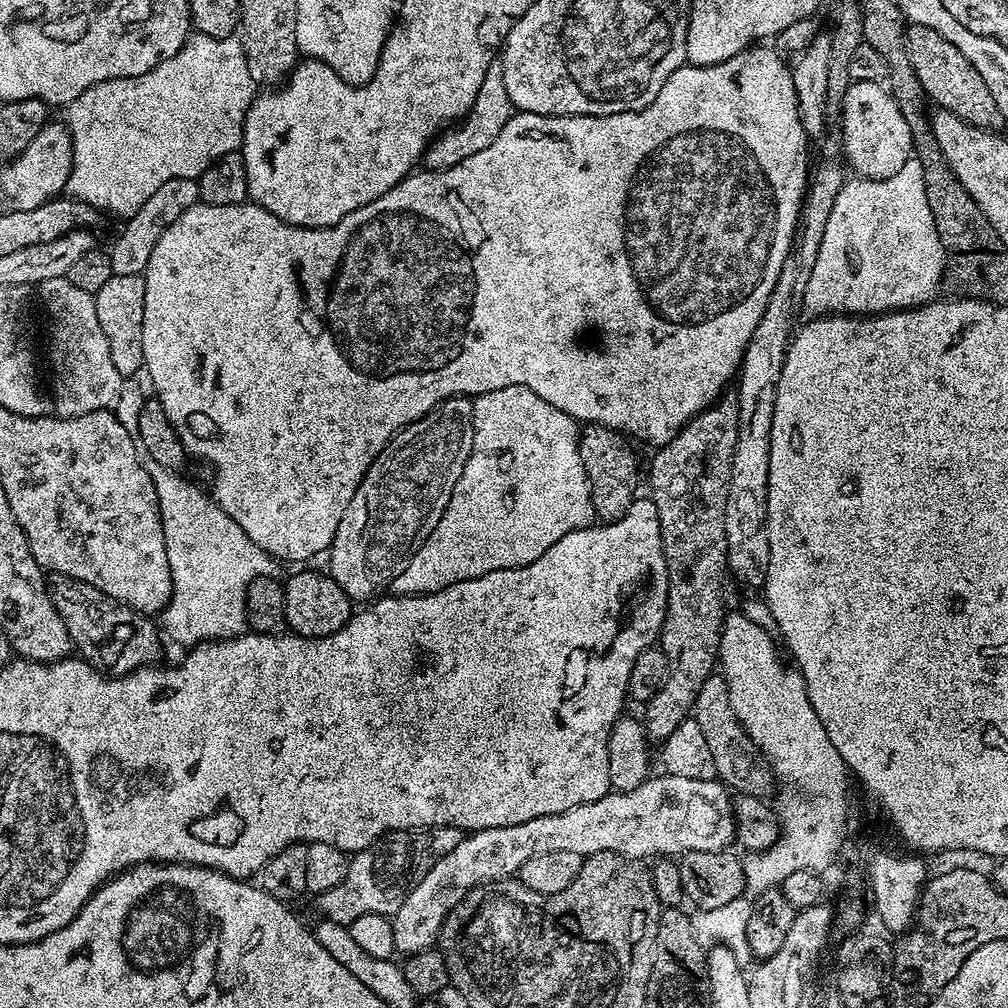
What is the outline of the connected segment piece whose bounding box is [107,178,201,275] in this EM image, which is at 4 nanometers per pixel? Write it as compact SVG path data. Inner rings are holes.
M170 178L170 182L162 182L146 202L138 210L138 214L127 217L123 221L124 229L116 236L112 248L107 249L110 258L110 266L113 275L138 275L143 274L146 266L150 262L150 254L162 238L162 234L170 227L179 216L190 206L201 203L200 185L196 180L187 180L186 178Z

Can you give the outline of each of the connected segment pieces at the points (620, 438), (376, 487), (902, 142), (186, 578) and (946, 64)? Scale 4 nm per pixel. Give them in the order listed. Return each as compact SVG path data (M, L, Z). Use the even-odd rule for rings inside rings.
M585 423L580 428L580 457L588 475L588 489L595 519L600 522L621 520L630 510L636 492L636 456L629 437L601 424Z
M451 396L407 428L400 429L380 451L378 458L374 458L358 490L354 490L354 498L350 498L350 506L346 506L342 522L338 522L338 530L332 539L332 546L326 553L327 571L334 582L338 582L342 590L346 590L353 602L371 601L391 585L393 578L402 571L424 537L436 525L438 518L442 518L450 502L450 494L471 453L472 400L467 396Z
M852 82L846 90L842 125L844 124L843 155L857 177L866 180L885 180L910 159L913 151L912 137L906 126L906 118L902 118L902 110L898 110L898 102L886 91L883 83Z
M166 470L160 474L156 485L160 503L160 521L166 544L166 562L170 564L172 597L162 613L162 632L176 644L195 646L205 640L228 640L239 636L246 628L246 605L244 596L248 593L248 582L259 576L273 575L278 567L277 561L263 552L234 522L234 518L217 508L216 501L209 495L199 492L188 480L183 480L175 471Z
M908 24L906 38L906 54L910 58L910 66L914 66L914 74L918 74L918 82L922 82L922 90L929 101L933 100L936 108L945 108L950 114L962 118L973 128L1000 130L1006 121L998 110L986 82L982 82L978 70L966 62L966 57L953 44L946 42L942 34L934 34L934 30L926 26Z

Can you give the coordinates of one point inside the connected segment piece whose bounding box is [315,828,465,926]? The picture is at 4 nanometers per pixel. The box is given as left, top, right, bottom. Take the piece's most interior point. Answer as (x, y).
(380, 877)

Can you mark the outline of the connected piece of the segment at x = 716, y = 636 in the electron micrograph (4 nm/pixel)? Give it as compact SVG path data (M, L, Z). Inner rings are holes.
M722 394L712 405L706 410L702 410L696 417L685 424L676 437L668 444L659 445L655 449L656 452L652 456L652 461L648 464L648 484L652 487L650 499L654 502L654 506L658 510L658 522L662 530L662 542L664 543L664 557L666 558L666 566L668 567L668 609L666 610L666 618L664 625L660 631L658 646L666 654L666 662L668 663L668 677L666 682L658 690L658 694L654 694L646 702L648 708L648 717L643 717L642 723L644 731L648 733L649 741L662 742L666 738L670 738L670 734L678 728L682 721L689 719L690 713L695 709L696 699L698 698L698 690L702 690L702 682L710 675L713 675L714 669L718 664L720 654L720 635L724 629L724 617L726 615L726 607L724 608L724 576L728 572L728 547L726 546L726 494L730 490L730 466L734 466L734 446L738 442L738 402L735 395Z

